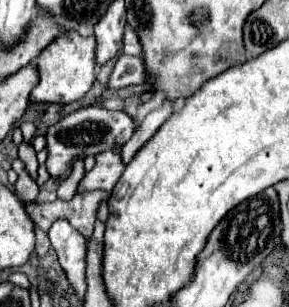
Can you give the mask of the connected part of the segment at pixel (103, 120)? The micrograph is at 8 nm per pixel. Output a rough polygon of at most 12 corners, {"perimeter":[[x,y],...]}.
{"perimeter":[[80,108],[48,128],[46,168],[122,148],[136,122],[122,110]]}

